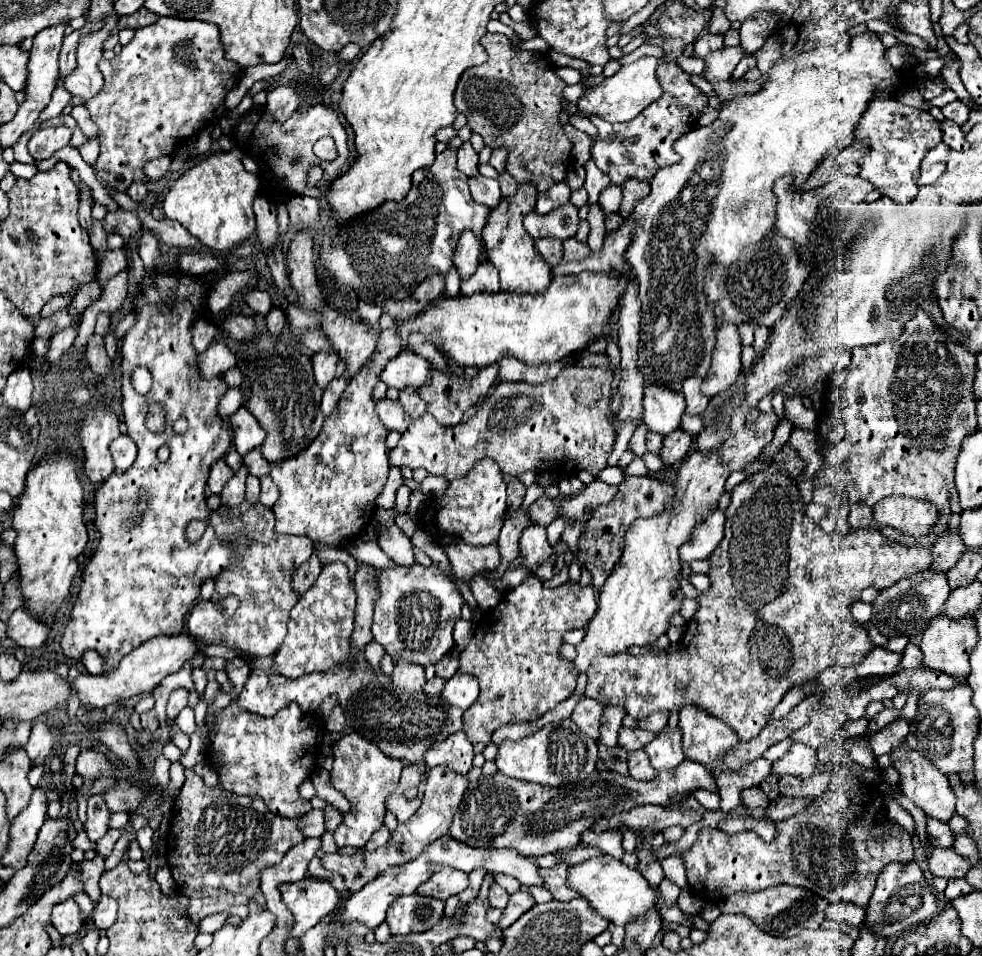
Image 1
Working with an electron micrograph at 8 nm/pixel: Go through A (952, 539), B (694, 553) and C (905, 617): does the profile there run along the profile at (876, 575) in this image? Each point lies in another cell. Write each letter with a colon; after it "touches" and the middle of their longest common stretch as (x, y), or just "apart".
A: touches (931, 557)
B: touches (722, 538)
C: touches (906, 578)

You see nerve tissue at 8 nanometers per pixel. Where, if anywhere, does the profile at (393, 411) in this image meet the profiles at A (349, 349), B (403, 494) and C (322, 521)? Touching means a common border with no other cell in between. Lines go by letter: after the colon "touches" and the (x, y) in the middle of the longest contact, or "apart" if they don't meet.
A: apart
B: apart
C: touches (378, 418)

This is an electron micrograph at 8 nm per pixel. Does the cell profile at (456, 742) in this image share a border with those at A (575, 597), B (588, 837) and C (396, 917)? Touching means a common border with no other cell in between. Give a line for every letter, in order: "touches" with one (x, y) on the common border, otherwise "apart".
A: touches (466, 736)
B: apart
C: apart

